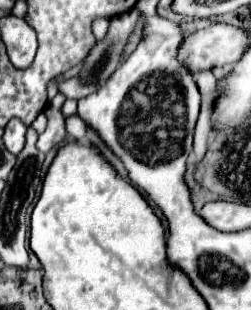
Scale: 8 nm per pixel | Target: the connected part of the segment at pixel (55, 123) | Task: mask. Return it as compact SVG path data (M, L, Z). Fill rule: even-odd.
M58 93L50 105L46 107L46 115L48 115L48 127L46 131L38 137L36 141L36 147L38 151L42 153L48 153L52 147L60 145L64 139L66 139L66 131L64 131L64 115L60 113L60 105L66 101L66 97L62 93Z

